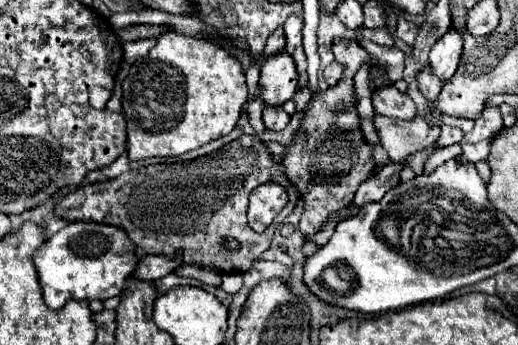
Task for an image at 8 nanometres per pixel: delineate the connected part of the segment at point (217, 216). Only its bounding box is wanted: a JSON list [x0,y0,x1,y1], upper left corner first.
[54,136,298,272]

